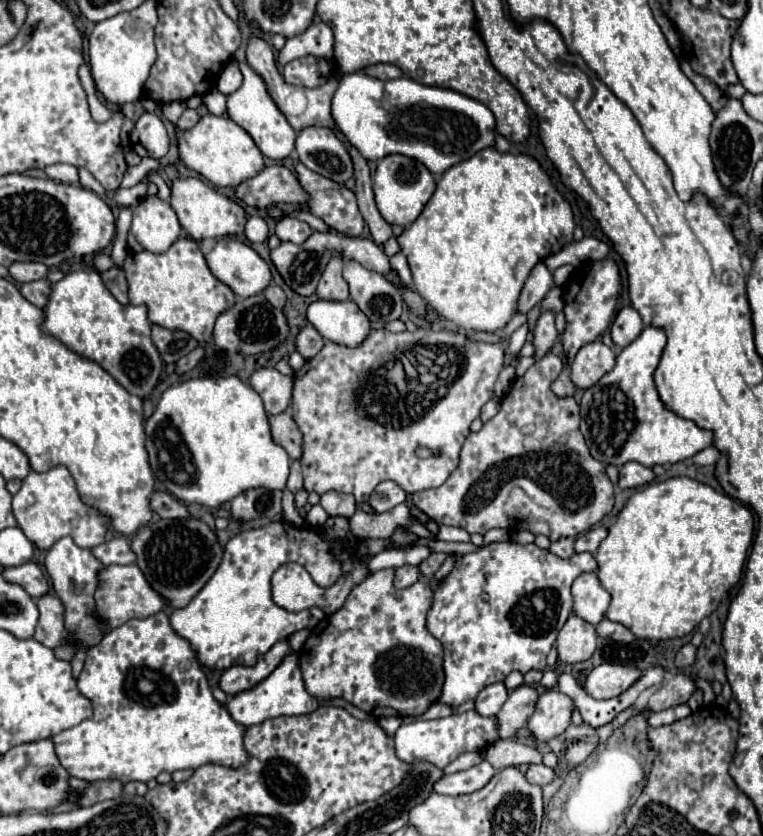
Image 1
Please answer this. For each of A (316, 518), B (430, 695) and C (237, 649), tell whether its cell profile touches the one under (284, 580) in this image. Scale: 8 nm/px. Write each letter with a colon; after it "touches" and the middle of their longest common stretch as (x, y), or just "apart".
A: apart
B: touches (348, 595)
C: touches (312, 580)

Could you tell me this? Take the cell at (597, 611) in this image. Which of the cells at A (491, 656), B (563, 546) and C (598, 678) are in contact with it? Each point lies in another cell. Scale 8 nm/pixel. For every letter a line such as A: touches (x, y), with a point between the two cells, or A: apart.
A: touches (571, 587)
B: apart
C: apart

